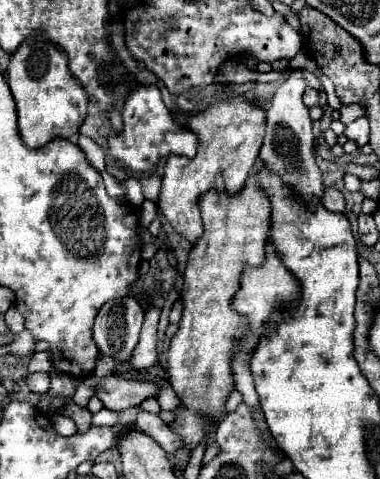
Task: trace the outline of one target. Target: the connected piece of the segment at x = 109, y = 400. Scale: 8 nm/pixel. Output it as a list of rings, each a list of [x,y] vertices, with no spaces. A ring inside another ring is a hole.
[[[104,377],[96,389],[96,397],[104,403],[106,409],[124,411],[128,407],[140,407],[144,399],[158,397],[160,385],[154,381],[142,379],[120,379],[120,377]]]

